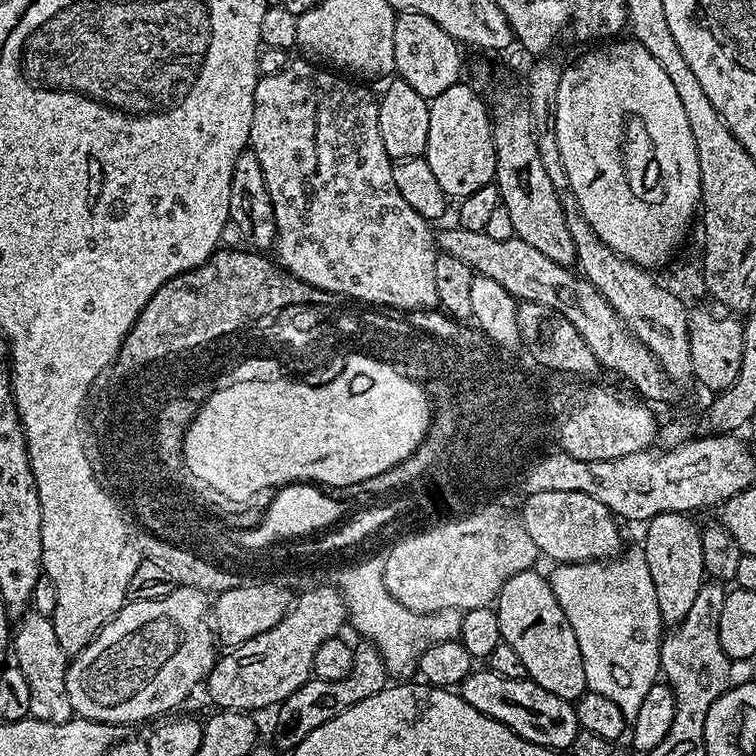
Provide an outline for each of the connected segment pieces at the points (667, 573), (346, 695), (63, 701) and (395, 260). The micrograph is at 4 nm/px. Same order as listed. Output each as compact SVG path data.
M682 512L658 514L647 521L642 547L646 566L650 566L650 579L654 581L654 594L658 594L660 619L665 625L675 626L690 614L698 590L706 583L702 562L701 525L696 525L691 515Z
M360 642L359 645L357 643L354 648L354 666L346 678L338 682L309 678L302 687L294 690L294 694L290 694L290 698L286 698L278 705L278 711L275 713L277 714L275 747L280 750L297 748L302 738L310 734L310 730L318 730L318 726L342 714L342 710L350 710L350 706L362 702L362 698L370 698L370 694L378 694L383 688L389 687L389 684L390 677L382 654L372 644Z
M32 610L17 624L20 625L17 628L15 625L14 635L10 640L10 648L14 656L16 652L15 667L22 670L22 675L25 676L26 682L30 686L31 719L41 720L42 722L58 722L59 724L73 719L74 713L70 706L70 694L66 694L66 678L64 677L64 673L68 670L70 657L62 650L62 646L58 646L58 634L54 634L54 626L51 619Z
M299 58L293 59L288 67L278 70L278 74L270 74L269 76L261 76L256 82L256 89L254 90L254 122L250 126L250 151L258 154L258 166L262 166L262 174L266 182L266 190L270 194L270 202L274 210L274 222L276 223L276 239L274 241L274 256L284 271L294 274L302 282L310 282L310 286L321 288L322 291L335 294L341 292L344 296L353 296L356 300L365 300L363 302L368 306L382 306L378 304L385 304L385 309L393 310L392 308L406 308L405 310L432 310L438 305L438 289L434 286L434 262L436 261L438 252L434 247L434 232L430 229L429 221L425 220L422 214L418 214L414 207L402 198L402 193L398 190L397 183L394 182L394 162L386 154L386 146L382 146L382 130L378 130L378 100L375 95L371 96L367 92L365 85L360 82L353 82L351 79L345 78L343 75L337 74L335 71L329 70L327 67L321 66L316 62L309 62L307 59Z

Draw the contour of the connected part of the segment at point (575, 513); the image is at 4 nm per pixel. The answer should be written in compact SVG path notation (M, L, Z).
M533 492L523 498L522 519L541 557L549 556L556 564L587 564L589 560L615 557L621 551L621 525L598 498L561 492Z

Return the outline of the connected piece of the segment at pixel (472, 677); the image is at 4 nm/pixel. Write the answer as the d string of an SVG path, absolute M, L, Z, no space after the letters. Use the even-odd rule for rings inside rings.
M473 670L458 685L458 691L461 698L474 706L474 710L482 710L482 714L502 722L510 730L514 730L514 734L547 748L571 749L574 738L581 730L575 707L569 701L558 698L558 694L542 690L542 686L530 679L502 678L502 674Z

